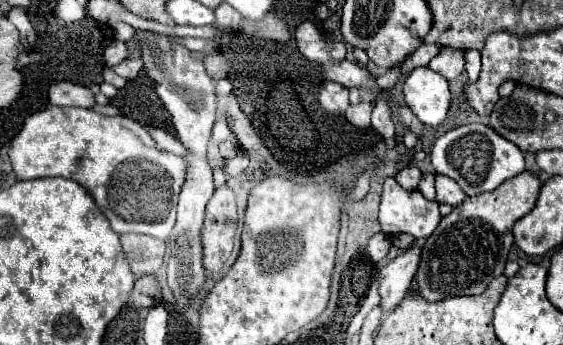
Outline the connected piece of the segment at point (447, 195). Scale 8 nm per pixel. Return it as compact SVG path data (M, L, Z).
M436 174L436 200L438 202L448 202L450 206L460 206L460 202L464 202L466 194L460 190L460 186L456 186L456 182L452 182L448 176L440 176Z

